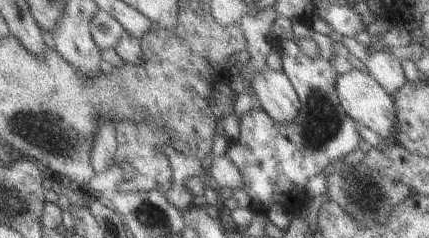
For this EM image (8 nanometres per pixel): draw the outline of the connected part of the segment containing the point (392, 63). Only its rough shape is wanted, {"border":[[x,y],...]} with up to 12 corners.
{"border":[[370,51],[366,73],[390,96],[405,82],[405,62]]}

